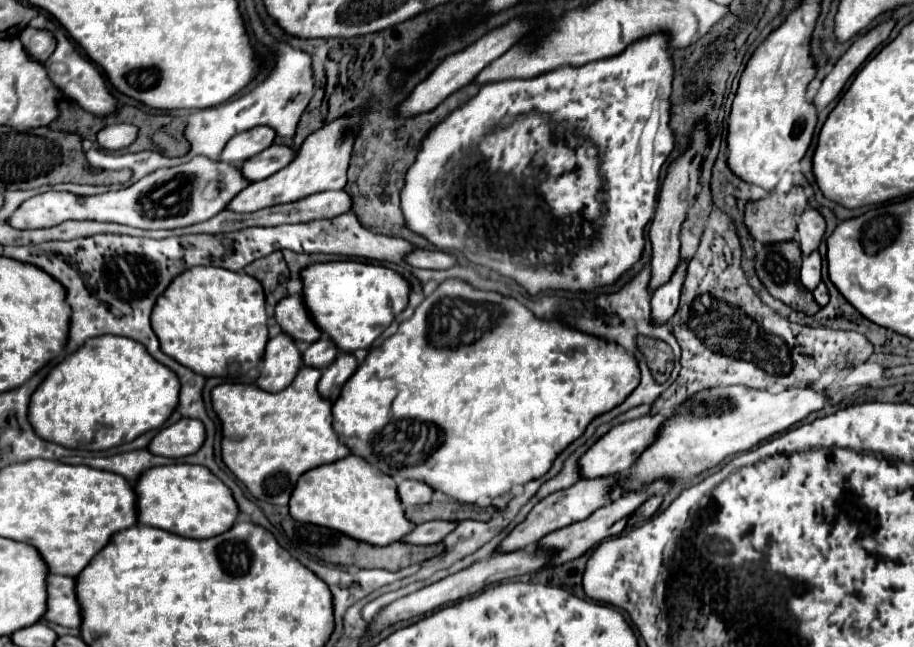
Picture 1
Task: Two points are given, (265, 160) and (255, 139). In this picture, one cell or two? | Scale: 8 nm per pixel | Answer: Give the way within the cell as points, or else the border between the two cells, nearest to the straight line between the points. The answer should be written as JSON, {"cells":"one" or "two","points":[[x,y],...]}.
{"cells":"two","points":[[239,166],[243,160],[258,155],[260,151],[267,149],[277,140]]}

